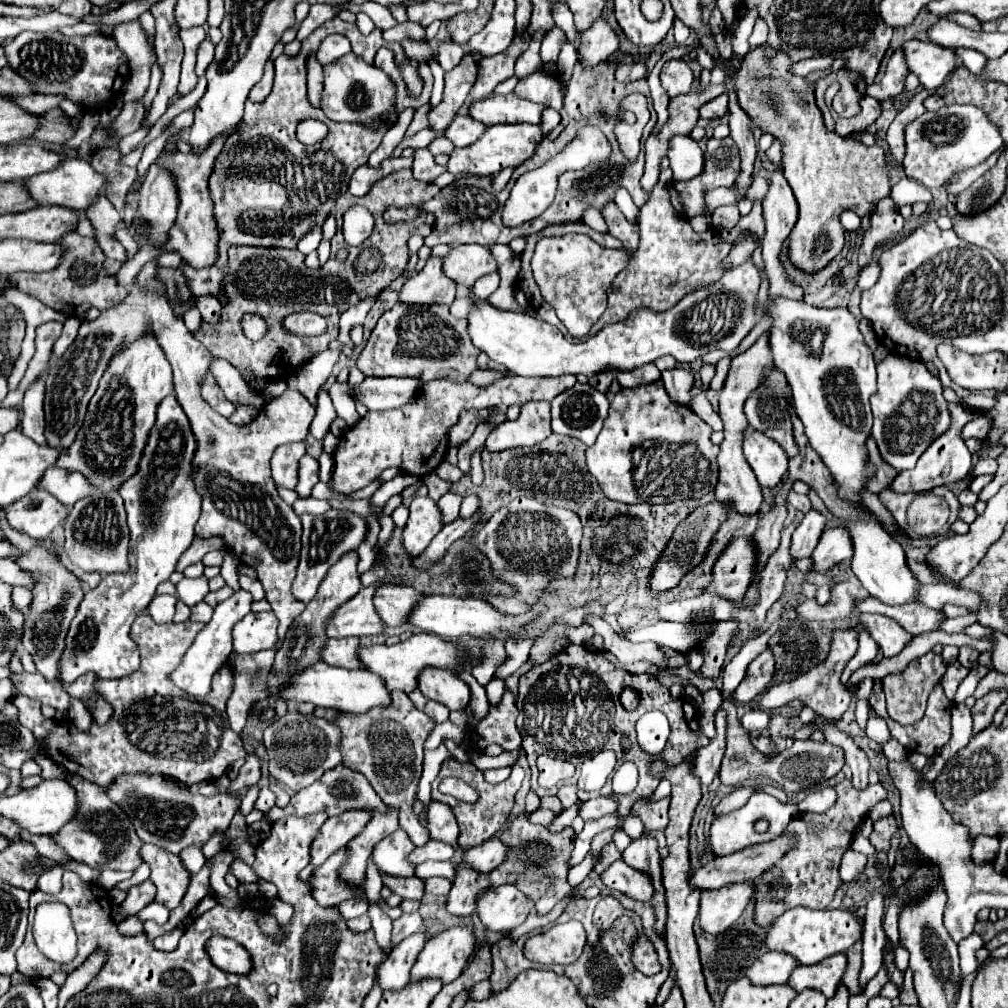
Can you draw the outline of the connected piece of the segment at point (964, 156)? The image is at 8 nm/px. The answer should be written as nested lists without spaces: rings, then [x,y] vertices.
[[[946,105],[936,113],[924,113],[904,127],[906,177],[920,181],[928,189],[942,187],[950,175],[960,169],[980,165],[988,155],[1002,147],[998,129],[986,119],[986,113],[970,105]]]

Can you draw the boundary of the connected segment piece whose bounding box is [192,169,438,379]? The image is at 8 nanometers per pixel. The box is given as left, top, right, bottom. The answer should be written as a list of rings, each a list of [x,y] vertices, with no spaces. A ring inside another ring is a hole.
[[[400,169],[384,179],[380,179],[370,193],[366,193],[364,197],[354,197],[350,193],[344,193],[340,195],[340,199],[336,201],[336,221],[338,221],[338,231],[332,239],[332,255],[330,259],[326,261],[326,265],[318,267],[318,269],[308,269],[304,275],[302,271],[296,271],[294,279],[290,279],[290,251],[288,249],[278,249],[278,247],[230,247],[228,249],[228,273],[224,275],[222,279],[222,293],[228,297],[228,303],[222,303],[222,309],[220,309],[220,323],[216,325],[208,325],[208,323],[200,323],[200,329],[196,329],[192,335],[202,341],[208,351],[212,355],[220,355],[224,359],[228,359],[244,377],[248,375],[254,375],[254,377],[260,377],[260,379],[282,379],[286,375],[290,375],[290,369],[296,369],[300,367],[302,363],[310,361],[312,357],[316,357],[318,353],[326,351],[328,349],[328,343],[332,339],[338,337],[338,319],[342,315],[342,311],[354,307],[354,303],[358,303],[358,299],[362,299],[362,295],[378,295],[382,289],[386,289],[396,277],[402,275],[406,263],[408,263],[408,237],[410,235],[430,235],[430,231],[434,229],[434,215],[422,211],[418,215],[418,219],[412,219],[412,221],[398,221],[398,223],[388,223],[384,221],[384,209],[380,207],[388,207],[388,205],[398,205],[398,207],[412,207],[412,205],[422,205],[424,201],[432,199],[434,193],[438,193],[438,187],[434,183],[422,183],[422,181],[416,181],[412,171],[410,169]],[[352,205],[364,205],[368,207],[368,211],[374,215],[376,219],[376,225],[374,225],[374,231],[372,235],[358,247],[350,247],[346,245],[346,241],[342,239],[342,217],[338,215],[338,211],[346,211],[350,209]],[[338,249],[346,249],[348,251],[348,259],[346,261],[338,261],[336,259],[336,253]],[[250,311],[250,313],[260,313],[266,321],[270,321],[270,333],[266,339],[254,343],[250,339],[244,339],[242,335],[242,327],[240,327],[240,319],[242,315]],[[302,311],[314,311],[322,317],[328,319],[328,331],[320,337],[320,339],[294,339],[294,337],[288,337],[282,327],[280,327],[280,321],[290,315],[290,313],[302,313]]]

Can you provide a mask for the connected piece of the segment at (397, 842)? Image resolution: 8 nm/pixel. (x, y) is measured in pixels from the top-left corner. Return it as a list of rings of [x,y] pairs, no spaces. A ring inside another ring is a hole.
[[[396,829],[392,835],[384,837],[372,851],[372,861],[382,873],[398,875],[398,877],[410,877],[414,875],[414,865],[406,861],[406,855],[414,849],[414,843],[410,843],[410,837]]]

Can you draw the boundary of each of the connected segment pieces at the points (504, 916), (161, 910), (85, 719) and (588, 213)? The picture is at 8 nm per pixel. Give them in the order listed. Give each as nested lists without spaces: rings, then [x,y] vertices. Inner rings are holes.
[[[498,885],[478,895],[476,913],[490,931],[512,931],[522,925],[532,909],[532,901],[514,885]]]
[[[152,901],[150,905],[146,905],[140,913],[136,913],[136,917],[144,923],[147,919],[154,919],[156,923],[166,923],[166,919],[169,918],[170,910],[166,909],[162,903],[156,903]]]
[[[70,699],[68,715],[76,723],[76,727],[80,727],[82,731],[86,731],[86,727],[90,727],[90,713],[78,699]]]
[[[588,207],[588,209],[584,211],[582,221],[584,221],[588,227],[596,229],[596,231],[608,231],[608,227],[606,227],[606,223],[604,223],[604,219],[602,219],[600,211],[598,211],[598,209],[594,209],[594,207]]]

